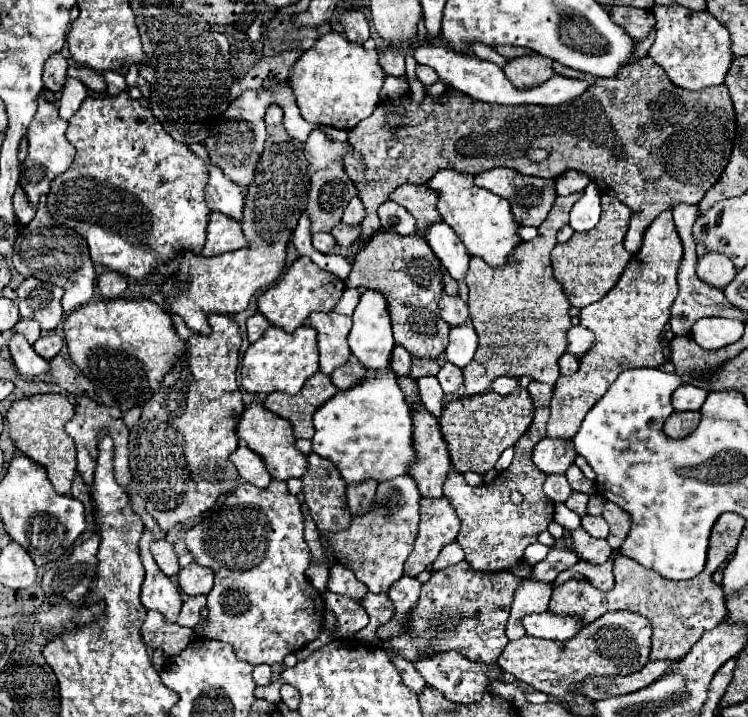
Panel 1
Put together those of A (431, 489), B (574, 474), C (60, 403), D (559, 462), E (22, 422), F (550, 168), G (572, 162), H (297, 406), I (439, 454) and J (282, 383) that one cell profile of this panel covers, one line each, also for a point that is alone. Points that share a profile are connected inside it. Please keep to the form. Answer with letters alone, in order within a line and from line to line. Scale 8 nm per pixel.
A I
B
C E
D
F G
H
J

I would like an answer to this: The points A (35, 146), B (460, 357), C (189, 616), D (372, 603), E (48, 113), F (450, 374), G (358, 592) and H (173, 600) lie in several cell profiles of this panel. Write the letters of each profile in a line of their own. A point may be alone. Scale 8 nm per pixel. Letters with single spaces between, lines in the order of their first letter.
A E
B
C
D
F
G
H

